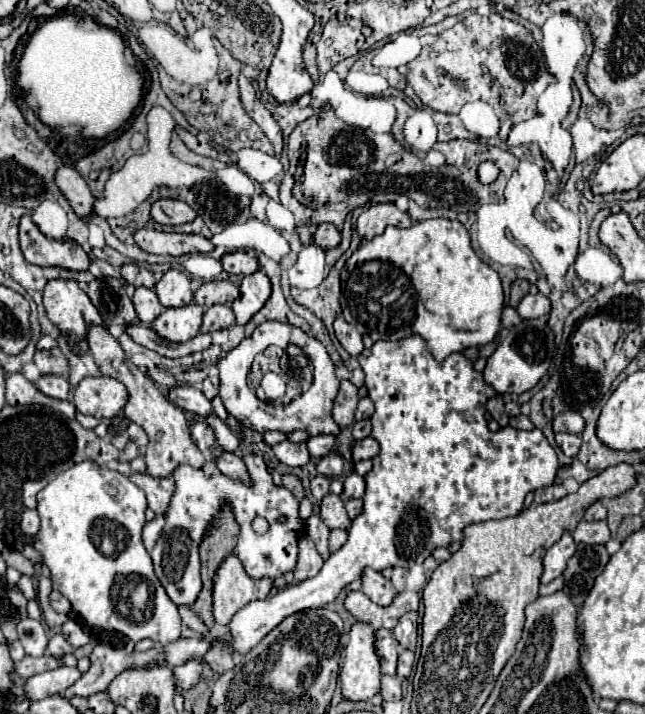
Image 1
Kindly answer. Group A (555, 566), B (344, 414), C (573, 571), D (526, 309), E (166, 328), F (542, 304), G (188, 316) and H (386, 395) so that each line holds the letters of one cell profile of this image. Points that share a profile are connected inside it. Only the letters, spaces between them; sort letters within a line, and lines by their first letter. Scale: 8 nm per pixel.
A
B
C
D F
E G
H

